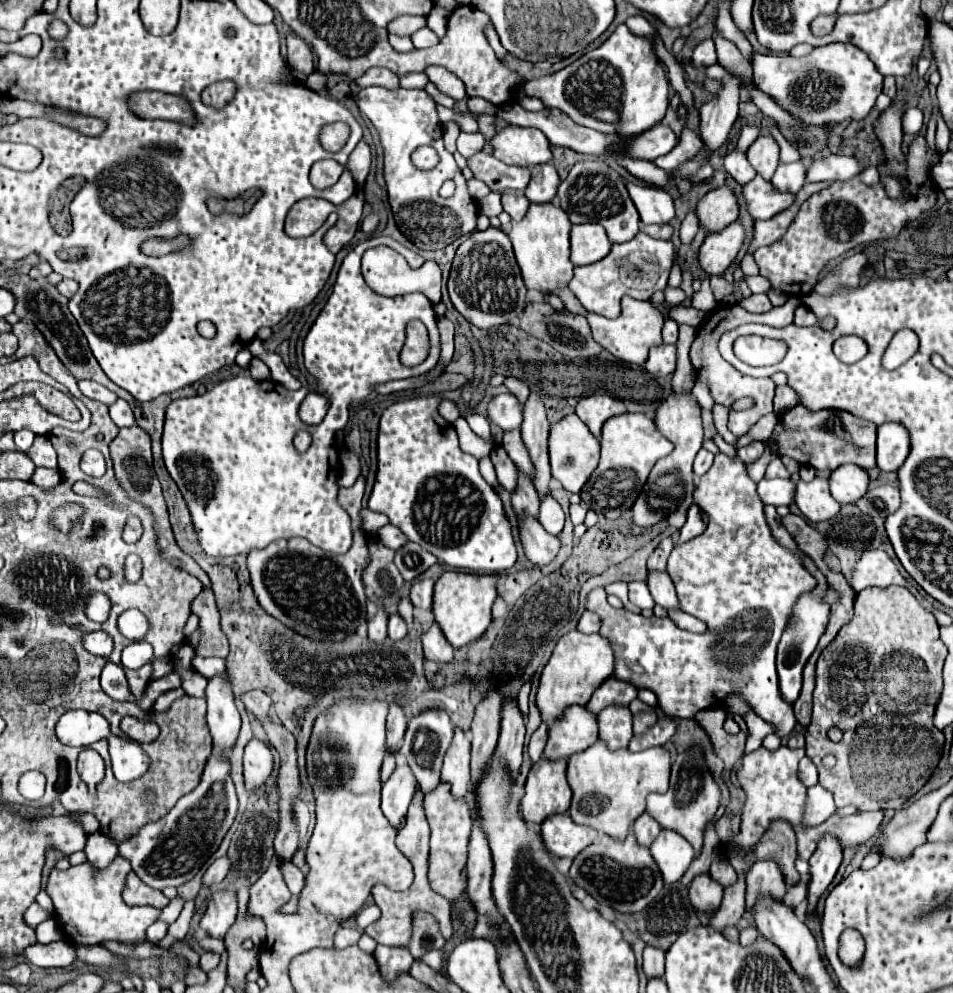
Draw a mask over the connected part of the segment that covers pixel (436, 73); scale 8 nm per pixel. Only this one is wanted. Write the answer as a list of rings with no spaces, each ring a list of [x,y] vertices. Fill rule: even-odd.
[[[428,66],[426,70],[426,76],[430,78],[430,82],[434,82],[438,86],[438,90],[442,90],[444,94],[452,96],[454,100],[462,100],[466,96],[466,90],[464,90],[464,84],[460,78],[456,78],[452,72],[448,72],[446,68],[440,68],[440,66]]]

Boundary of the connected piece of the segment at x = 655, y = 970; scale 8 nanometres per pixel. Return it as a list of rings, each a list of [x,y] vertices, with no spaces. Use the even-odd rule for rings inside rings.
[[[646,946],[644,948],[644,972],[646,976],[664,976],[664,950]]]

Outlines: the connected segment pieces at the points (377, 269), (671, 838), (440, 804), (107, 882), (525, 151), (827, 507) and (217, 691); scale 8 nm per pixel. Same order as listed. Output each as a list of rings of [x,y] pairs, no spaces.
[[[378,246],[378,248],[372,248],[372,250],[368,250],[364,254],[364,258],[362,258],[362,274],[364,274],[366,284],[380,296],[394,298],[394,296],[422,292],[422,294],[426,294],[430,298],[432,304],[438,304],[441,301],[442,275],[440,275],[440,268],[438,268],[436,262],[426,262],[424,266],[414,270],[414,268],[408,266],[408,262],[398,252],[394,252],[388,246]]]
[[[660,830],[656,842],[650,846],[650,852],[656,858],[666,884],[680,880],[694,858],[692,844],[674,830]]]
[[[442,782],[440,788],[436,788],[432,794],[428,794],[424,798],[424,808],[426,808],[430,830],[432,830],[432,836],[430,836],[430,870],[428,870],[430,886],[432,886],[432,890],[442,894],[444,898],[452,900],[464,888],[462,870],[466,866],[468,838],[470,838],[470,828],[472,828],[468,804],[466,804],[466,800],[452,798],[448,784]]]
[[[120,854],[106,866],[94,868],[90,862],[80,866],[70,866],[68,870],[52,868],[46,892],[54,902],[56,920],[64,928],[64,936],[76,944],[102,944],[108,940],[136,944],[146,936],[146,928],[156,922],[160,910],[152,906],[128,906],[122,900],[122,890],[126,886],[126,876],[132,866]]]
[[[504,126],[490,140],[494,158],[514,166],[536,166],[552,162],[550,142],[536,128]]]
[[[816,476],[812,482],[804,482],[804,480],[798,482],[796,506],[812,522],[830,520],[840,510],[840,504],[830,494],[828,478],[820,478],[820,476]]]
[[[226,674],[208,680],[206,702],[208,702],[208,728],[214,738],[214,748],[216,752],[230,756],[240,734],[240,714],[236,710],[234,694],[230,690]]]

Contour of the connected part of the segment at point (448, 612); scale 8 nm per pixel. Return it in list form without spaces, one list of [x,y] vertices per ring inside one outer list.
[[[448,570],[436,580],[432,610],[446,640],[454,648],[468,646],[488,630],[492,622],[492,604],[498,598],[496,584],[498,584],[496,574],[468,574],[456,570]]]

